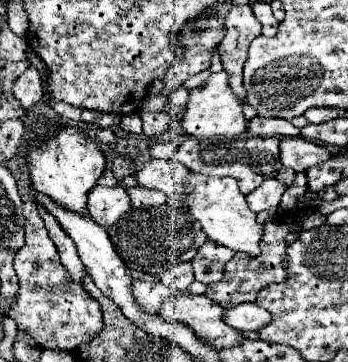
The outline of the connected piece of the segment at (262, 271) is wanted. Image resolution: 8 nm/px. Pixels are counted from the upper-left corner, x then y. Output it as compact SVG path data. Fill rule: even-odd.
M274 218L272 222L264 224L264 238L260 242L260 250L262 254L258 258L250 258L242 252L236 252L236 258L232 258L226 264L226 272L224 278L216 284L210 284L206 290L206 296L216 300L222 308L232 308L244 302L256 302L258 292L272 284L272 282L282 282L286 276L286 268L284 268L284 254L286 254L286 234L288 234L288 224L286 218Z

